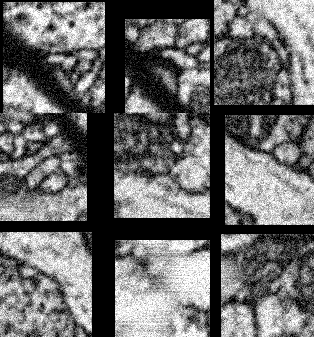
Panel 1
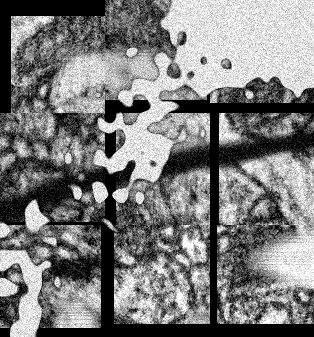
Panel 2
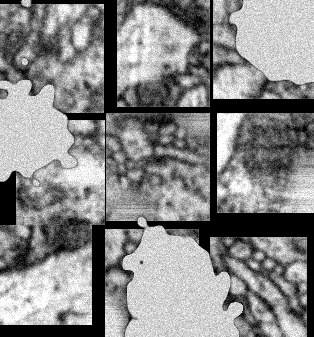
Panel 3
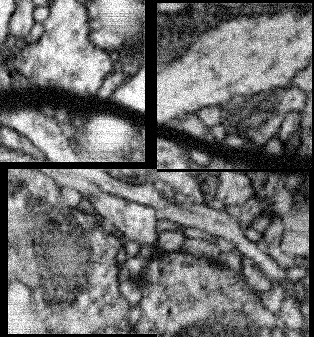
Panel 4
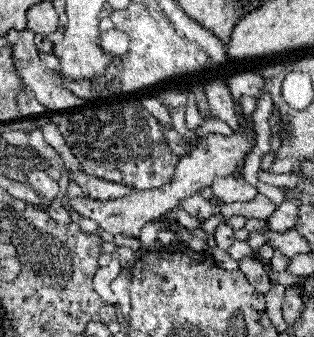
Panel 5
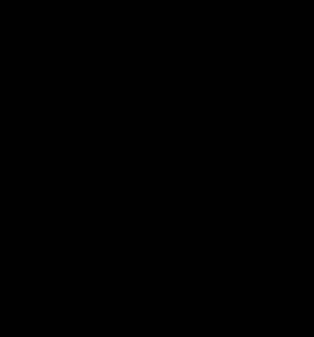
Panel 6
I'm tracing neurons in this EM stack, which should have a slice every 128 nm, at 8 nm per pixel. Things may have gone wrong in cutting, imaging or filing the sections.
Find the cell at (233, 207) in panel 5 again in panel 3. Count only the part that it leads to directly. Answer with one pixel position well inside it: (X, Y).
(240, 252)

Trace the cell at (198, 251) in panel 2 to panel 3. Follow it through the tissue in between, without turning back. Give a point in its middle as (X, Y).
(135, 142)

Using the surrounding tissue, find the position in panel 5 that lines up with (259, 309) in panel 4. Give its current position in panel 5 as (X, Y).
(264, 316)

